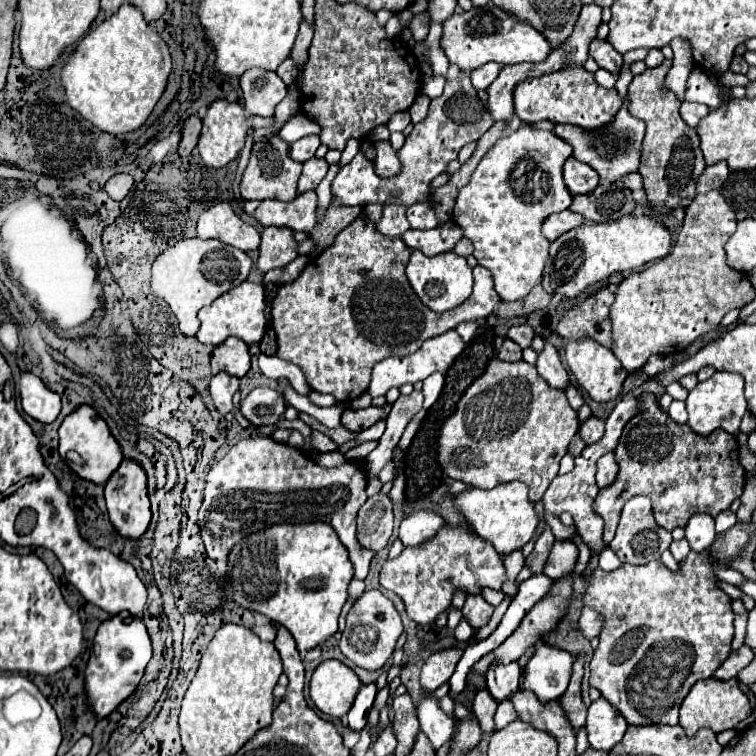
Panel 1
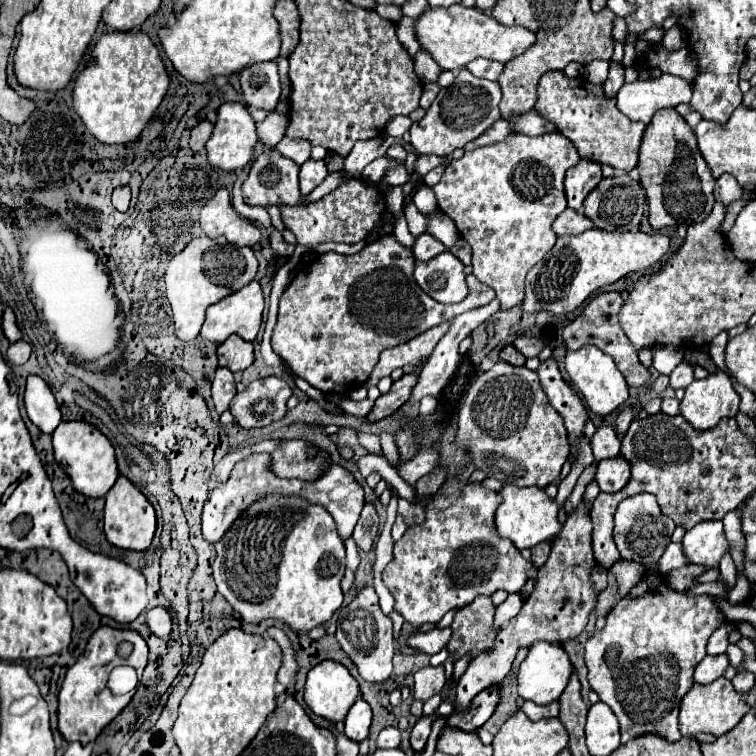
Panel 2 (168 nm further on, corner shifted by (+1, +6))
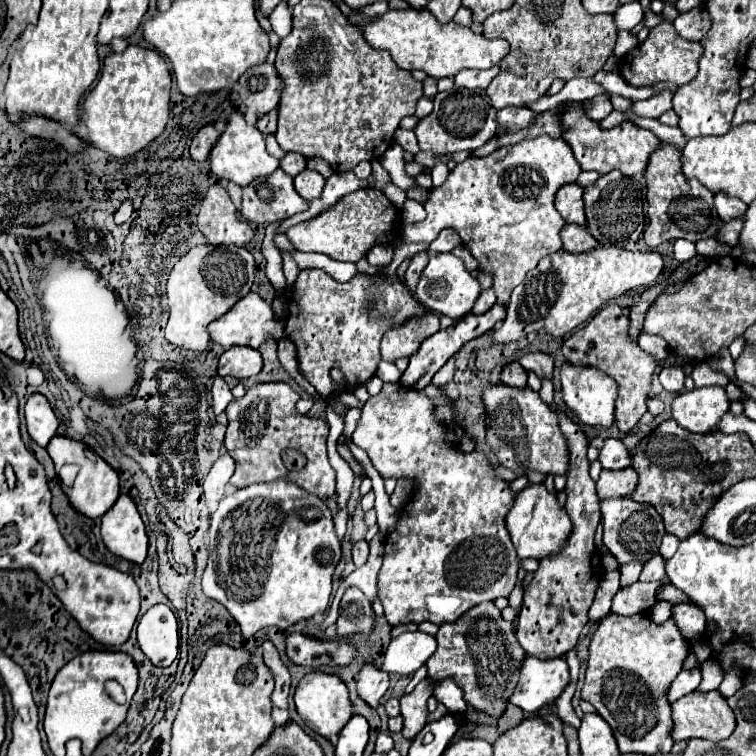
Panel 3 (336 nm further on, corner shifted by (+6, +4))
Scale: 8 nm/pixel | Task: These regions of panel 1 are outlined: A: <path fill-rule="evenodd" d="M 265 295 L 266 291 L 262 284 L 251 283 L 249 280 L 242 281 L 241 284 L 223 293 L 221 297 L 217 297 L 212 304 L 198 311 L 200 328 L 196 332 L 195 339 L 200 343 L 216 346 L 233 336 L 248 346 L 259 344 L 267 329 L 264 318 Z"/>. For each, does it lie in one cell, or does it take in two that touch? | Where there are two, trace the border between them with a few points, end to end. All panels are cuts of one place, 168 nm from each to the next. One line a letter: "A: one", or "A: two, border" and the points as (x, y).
A: one

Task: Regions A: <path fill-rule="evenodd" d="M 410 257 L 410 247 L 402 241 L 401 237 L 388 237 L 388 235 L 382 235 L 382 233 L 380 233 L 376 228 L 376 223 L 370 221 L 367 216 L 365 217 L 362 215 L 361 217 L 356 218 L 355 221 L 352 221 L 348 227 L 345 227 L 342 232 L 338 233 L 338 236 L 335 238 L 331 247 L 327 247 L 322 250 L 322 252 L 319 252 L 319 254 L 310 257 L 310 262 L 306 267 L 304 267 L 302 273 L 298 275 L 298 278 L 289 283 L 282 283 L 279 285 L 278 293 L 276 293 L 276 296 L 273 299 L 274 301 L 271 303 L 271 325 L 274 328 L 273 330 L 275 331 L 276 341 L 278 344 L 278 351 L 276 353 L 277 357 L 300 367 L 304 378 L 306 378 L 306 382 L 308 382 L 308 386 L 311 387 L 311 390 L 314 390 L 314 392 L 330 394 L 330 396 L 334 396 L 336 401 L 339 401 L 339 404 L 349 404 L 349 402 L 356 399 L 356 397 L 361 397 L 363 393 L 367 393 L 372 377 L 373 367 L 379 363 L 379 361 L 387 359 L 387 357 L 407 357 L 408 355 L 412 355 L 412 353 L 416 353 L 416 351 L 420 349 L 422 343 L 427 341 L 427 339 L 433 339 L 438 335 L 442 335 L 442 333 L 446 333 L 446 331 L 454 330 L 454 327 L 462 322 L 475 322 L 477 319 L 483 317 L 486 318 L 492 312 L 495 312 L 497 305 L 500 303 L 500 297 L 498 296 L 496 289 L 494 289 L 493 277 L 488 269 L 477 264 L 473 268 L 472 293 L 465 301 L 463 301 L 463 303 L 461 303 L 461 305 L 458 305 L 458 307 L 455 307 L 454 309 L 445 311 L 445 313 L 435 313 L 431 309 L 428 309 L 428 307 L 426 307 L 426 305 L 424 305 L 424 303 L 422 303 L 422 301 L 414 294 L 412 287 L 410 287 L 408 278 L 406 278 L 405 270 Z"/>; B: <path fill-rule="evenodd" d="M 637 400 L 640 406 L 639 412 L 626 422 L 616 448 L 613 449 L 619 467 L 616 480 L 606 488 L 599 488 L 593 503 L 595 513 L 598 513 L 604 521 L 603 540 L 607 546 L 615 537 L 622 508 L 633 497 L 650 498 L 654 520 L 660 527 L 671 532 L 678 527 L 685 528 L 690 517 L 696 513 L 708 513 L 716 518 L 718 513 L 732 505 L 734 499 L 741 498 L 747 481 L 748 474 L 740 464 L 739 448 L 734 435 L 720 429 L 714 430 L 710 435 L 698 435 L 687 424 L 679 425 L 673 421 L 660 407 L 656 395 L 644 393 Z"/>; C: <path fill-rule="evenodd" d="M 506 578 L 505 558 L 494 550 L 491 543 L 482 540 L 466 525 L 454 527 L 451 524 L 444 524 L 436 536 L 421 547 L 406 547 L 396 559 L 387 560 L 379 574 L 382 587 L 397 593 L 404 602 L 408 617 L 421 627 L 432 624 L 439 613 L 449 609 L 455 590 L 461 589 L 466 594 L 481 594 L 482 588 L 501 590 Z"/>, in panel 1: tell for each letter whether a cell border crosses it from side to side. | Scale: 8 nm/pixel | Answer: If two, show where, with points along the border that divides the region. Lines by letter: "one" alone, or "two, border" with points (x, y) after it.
A: one
B: one
C: one

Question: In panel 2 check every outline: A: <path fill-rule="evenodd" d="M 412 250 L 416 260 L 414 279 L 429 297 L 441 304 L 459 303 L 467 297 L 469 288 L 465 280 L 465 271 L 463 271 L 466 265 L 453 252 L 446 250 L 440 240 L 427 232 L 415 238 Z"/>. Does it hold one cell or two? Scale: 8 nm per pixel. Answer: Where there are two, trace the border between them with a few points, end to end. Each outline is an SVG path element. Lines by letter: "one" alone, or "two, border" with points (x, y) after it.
A: two, border (446, 250), (443, 250), (433, 258), (416, 262)

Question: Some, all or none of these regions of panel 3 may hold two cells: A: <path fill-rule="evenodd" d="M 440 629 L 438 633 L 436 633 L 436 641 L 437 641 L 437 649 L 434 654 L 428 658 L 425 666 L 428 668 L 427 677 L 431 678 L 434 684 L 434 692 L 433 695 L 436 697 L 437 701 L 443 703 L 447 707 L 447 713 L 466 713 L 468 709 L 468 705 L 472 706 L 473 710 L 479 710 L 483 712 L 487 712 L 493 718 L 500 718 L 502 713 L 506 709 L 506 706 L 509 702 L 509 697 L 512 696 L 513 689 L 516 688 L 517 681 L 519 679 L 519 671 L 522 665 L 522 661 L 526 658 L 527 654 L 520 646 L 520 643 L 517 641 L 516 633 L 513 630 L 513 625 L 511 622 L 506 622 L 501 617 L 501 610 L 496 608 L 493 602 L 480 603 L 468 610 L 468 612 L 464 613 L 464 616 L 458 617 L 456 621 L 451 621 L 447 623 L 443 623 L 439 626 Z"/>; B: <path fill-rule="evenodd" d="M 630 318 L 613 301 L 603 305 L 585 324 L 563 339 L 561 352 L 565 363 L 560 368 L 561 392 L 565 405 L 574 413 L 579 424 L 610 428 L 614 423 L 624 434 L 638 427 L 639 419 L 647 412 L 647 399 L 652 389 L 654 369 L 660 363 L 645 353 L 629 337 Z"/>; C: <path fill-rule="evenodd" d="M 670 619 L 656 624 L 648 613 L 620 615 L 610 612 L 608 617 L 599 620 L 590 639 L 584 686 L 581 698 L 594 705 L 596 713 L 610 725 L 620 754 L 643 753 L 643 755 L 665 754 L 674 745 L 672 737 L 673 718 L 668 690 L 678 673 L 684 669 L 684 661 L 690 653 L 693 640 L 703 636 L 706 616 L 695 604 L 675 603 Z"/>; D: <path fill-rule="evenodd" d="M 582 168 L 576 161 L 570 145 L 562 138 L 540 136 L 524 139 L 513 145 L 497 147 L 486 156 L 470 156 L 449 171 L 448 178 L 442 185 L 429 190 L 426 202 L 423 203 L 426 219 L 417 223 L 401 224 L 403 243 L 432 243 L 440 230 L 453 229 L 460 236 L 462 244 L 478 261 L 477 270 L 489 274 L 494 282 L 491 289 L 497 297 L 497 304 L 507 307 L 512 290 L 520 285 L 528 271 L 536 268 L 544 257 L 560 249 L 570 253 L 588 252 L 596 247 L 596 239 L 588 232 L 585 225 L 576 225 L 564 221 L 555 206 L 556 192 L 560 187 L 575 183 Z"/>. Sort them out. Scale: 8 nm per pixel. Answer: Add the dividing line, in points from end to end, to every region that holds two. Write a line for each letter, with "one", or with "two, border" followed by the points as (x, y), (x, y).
A: two, border (435, 682), (446, 677), (452, 678), (462, 690), (464, 701), (467, 705)
B: two, border (566, 361), (595, 365), (613, 378), (618, 386), (614, 410), (615, 422)
C: two, border (670, 616), (679, 629), (691, 643)
D: two, border (567, 222), (558, 233), (563, 248)

